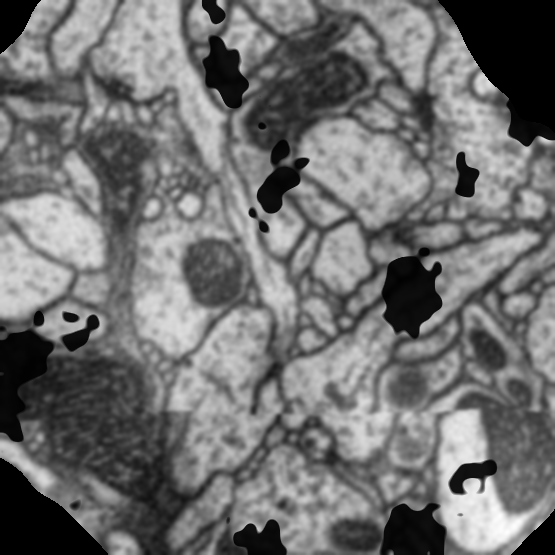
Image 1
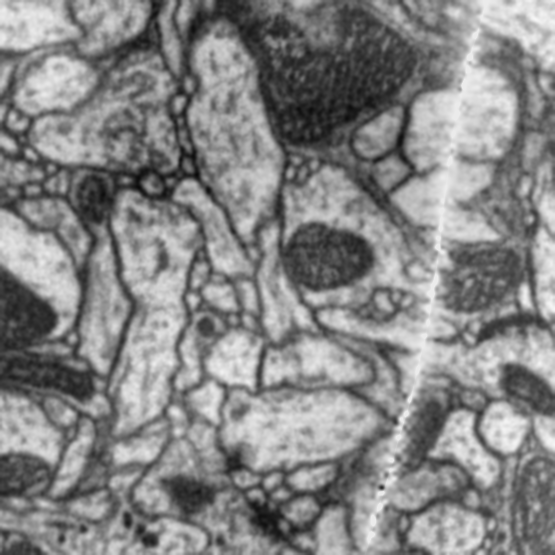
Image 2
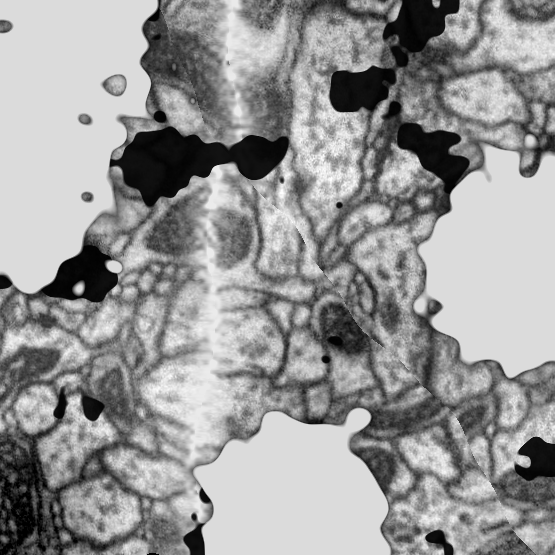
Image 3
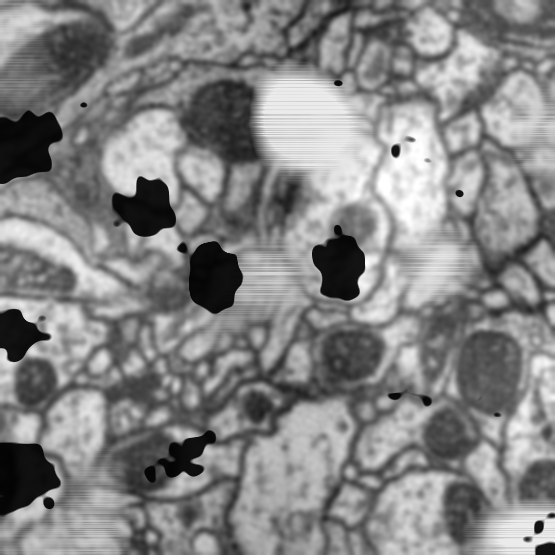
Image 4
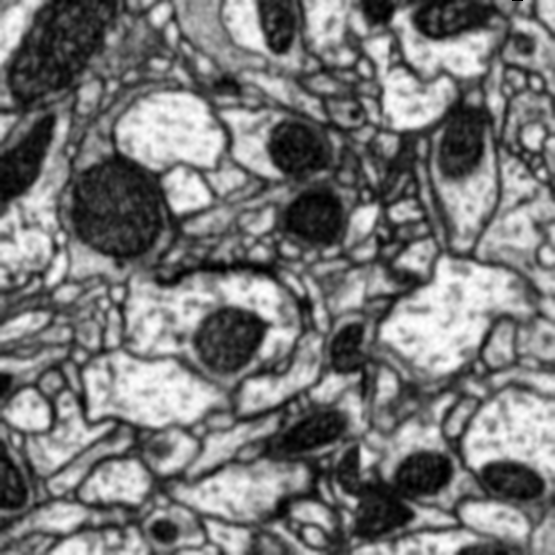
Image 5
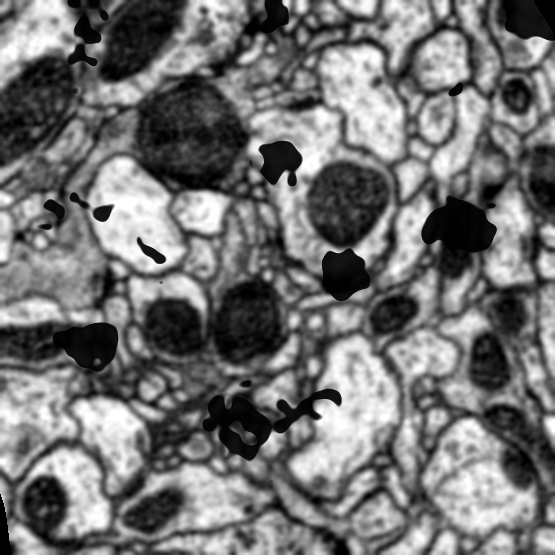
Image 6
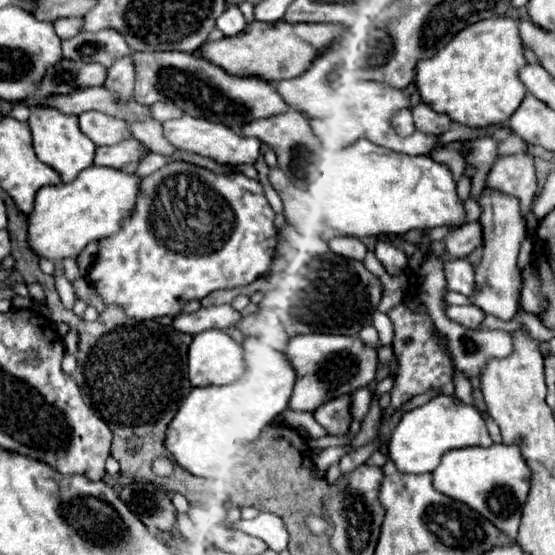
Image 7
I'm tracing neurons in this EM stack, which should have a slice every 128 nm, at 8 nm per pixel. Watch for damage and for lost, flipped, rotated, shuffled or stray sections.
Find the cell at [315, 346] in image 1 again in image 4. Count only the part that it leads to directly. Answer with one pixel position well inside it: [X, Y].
[298, 370]

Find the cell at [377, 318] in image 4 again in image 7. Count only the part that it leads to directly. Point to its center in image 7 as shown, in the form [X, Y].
[219, 142]

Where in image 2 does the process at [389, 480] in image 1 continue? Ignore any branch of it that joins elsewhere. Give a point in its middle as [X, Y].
[55, 186]

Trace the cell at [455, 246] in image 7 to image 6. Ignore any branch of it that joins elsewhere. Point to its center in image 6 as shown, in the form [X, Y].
[282, 394]

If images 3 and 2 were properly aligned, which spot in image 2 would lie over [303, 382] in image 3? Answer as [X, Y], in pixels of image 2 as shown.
[239, 394]

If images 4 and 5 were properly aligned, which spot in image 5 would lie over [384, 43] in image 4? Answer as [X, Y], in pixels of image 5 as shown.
[45, 367]

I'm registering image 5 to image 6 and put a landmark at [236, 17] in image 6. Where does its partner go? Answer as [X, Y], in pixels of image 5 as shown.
[16, 284]

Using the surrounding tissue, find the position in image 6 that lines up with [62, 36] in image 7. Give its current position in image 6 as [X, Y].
[529, 66]

